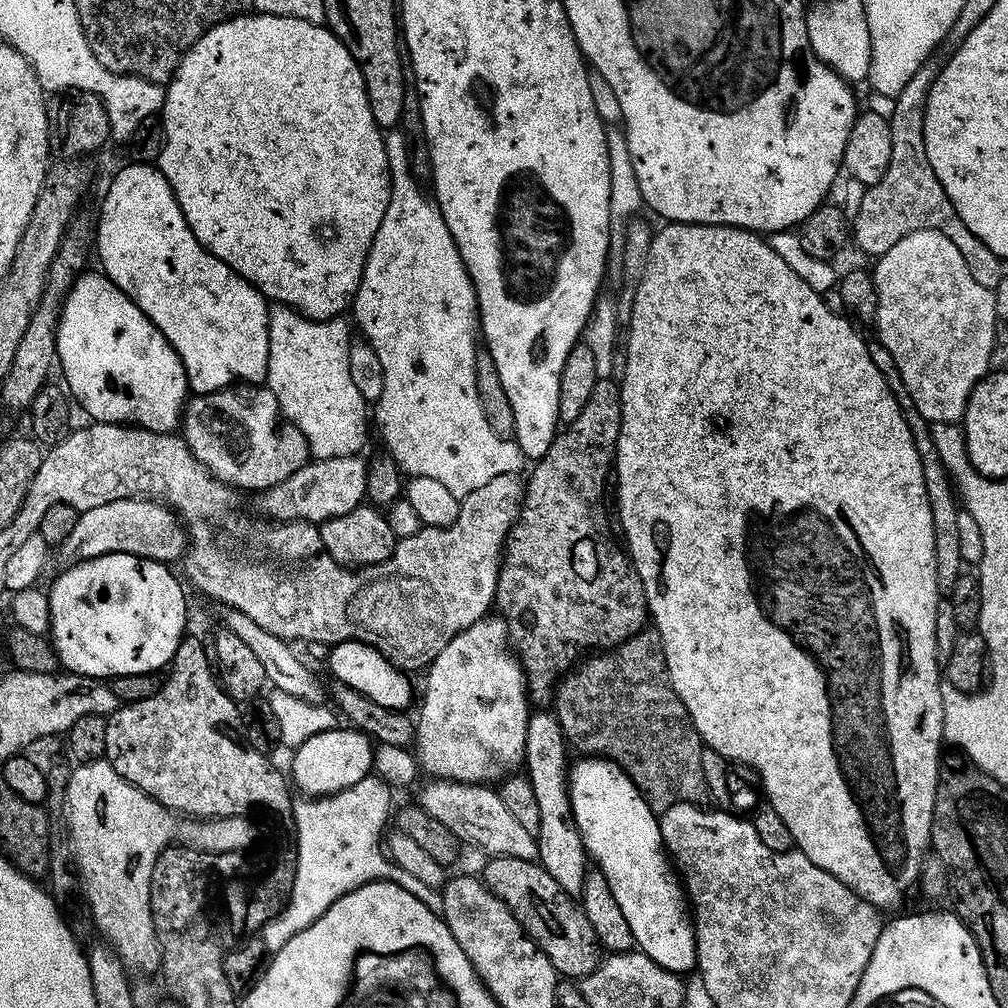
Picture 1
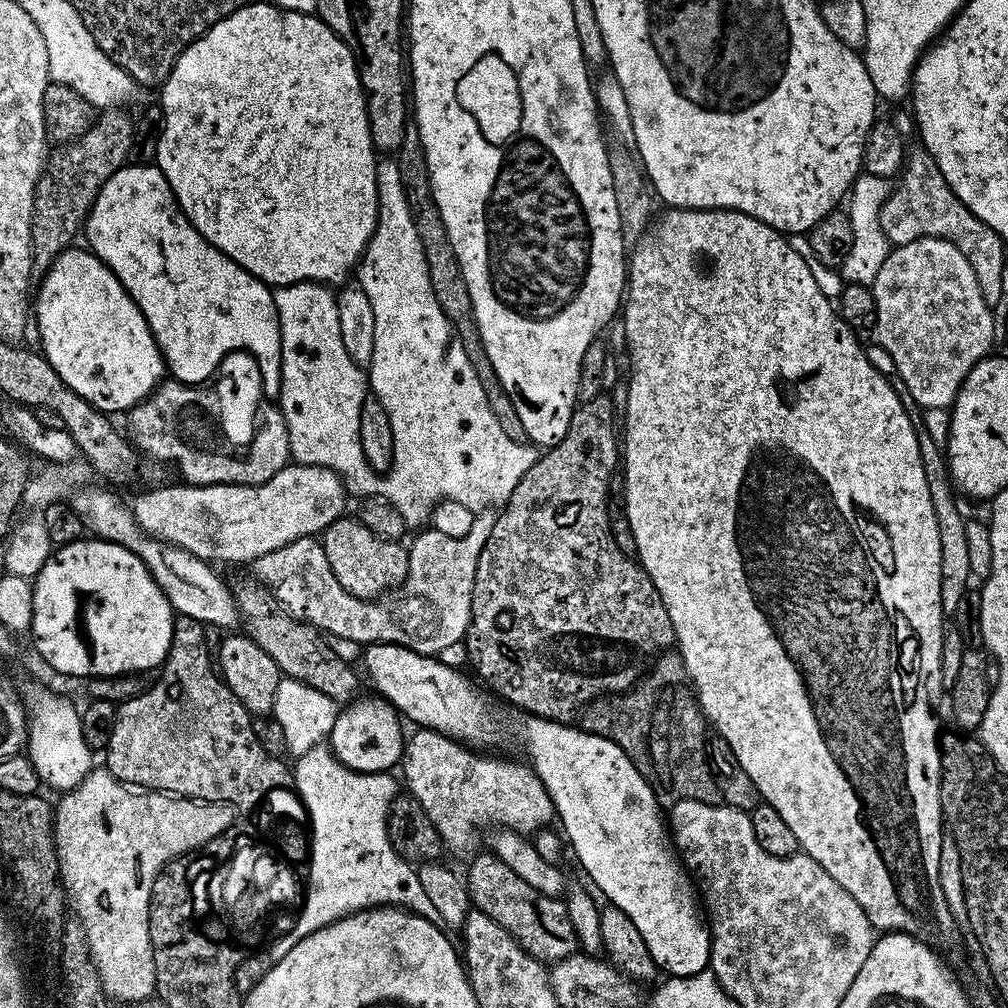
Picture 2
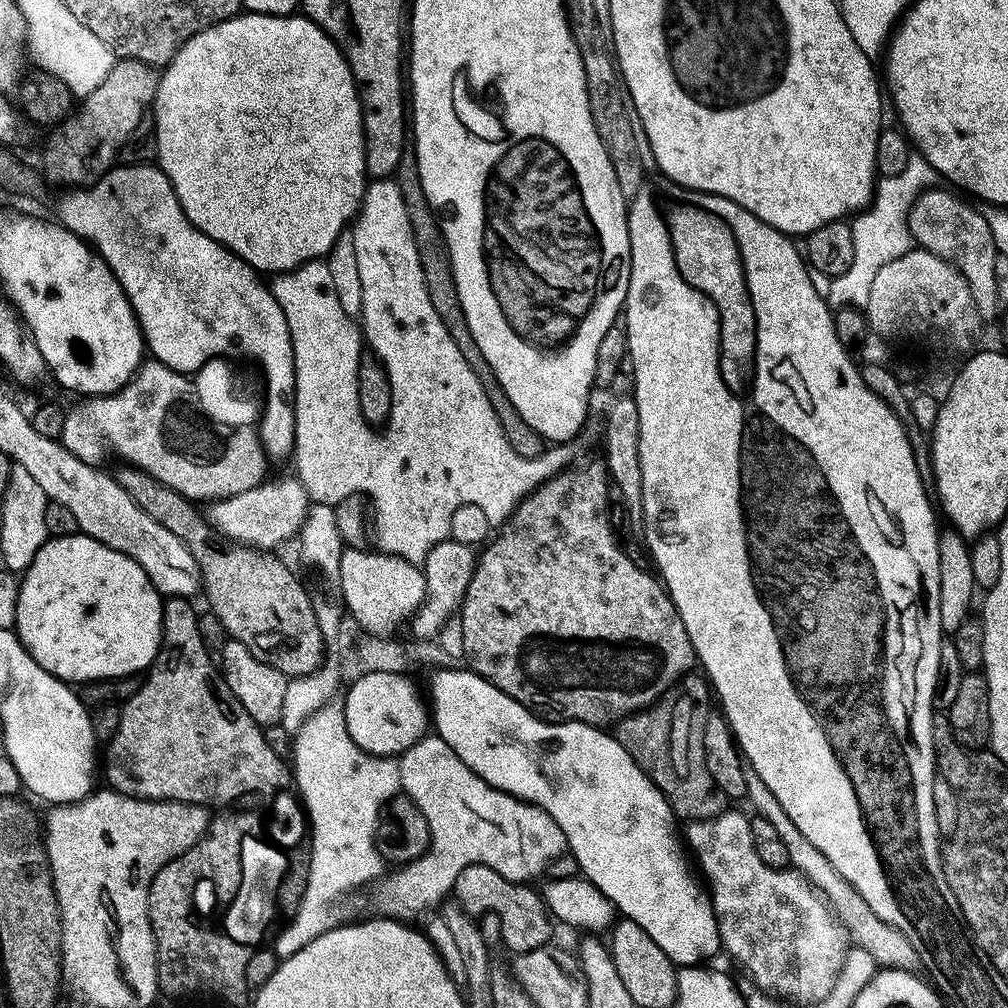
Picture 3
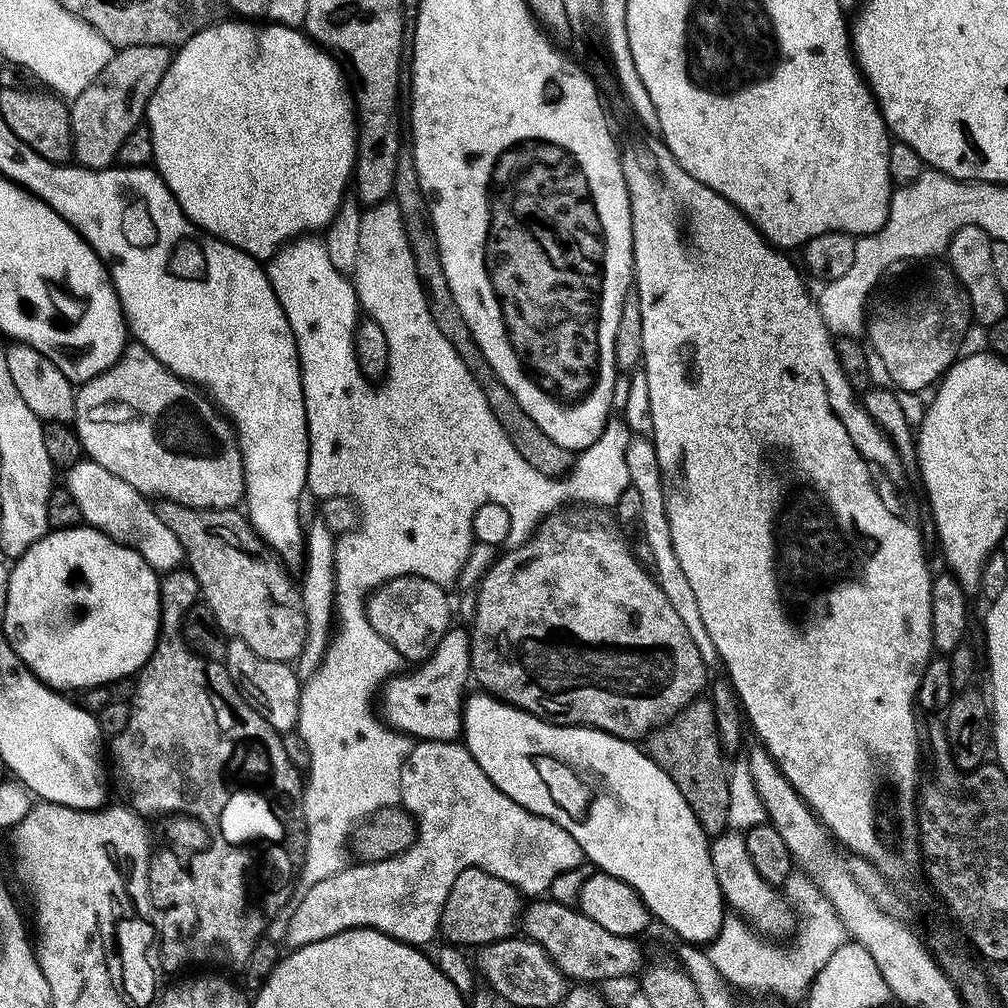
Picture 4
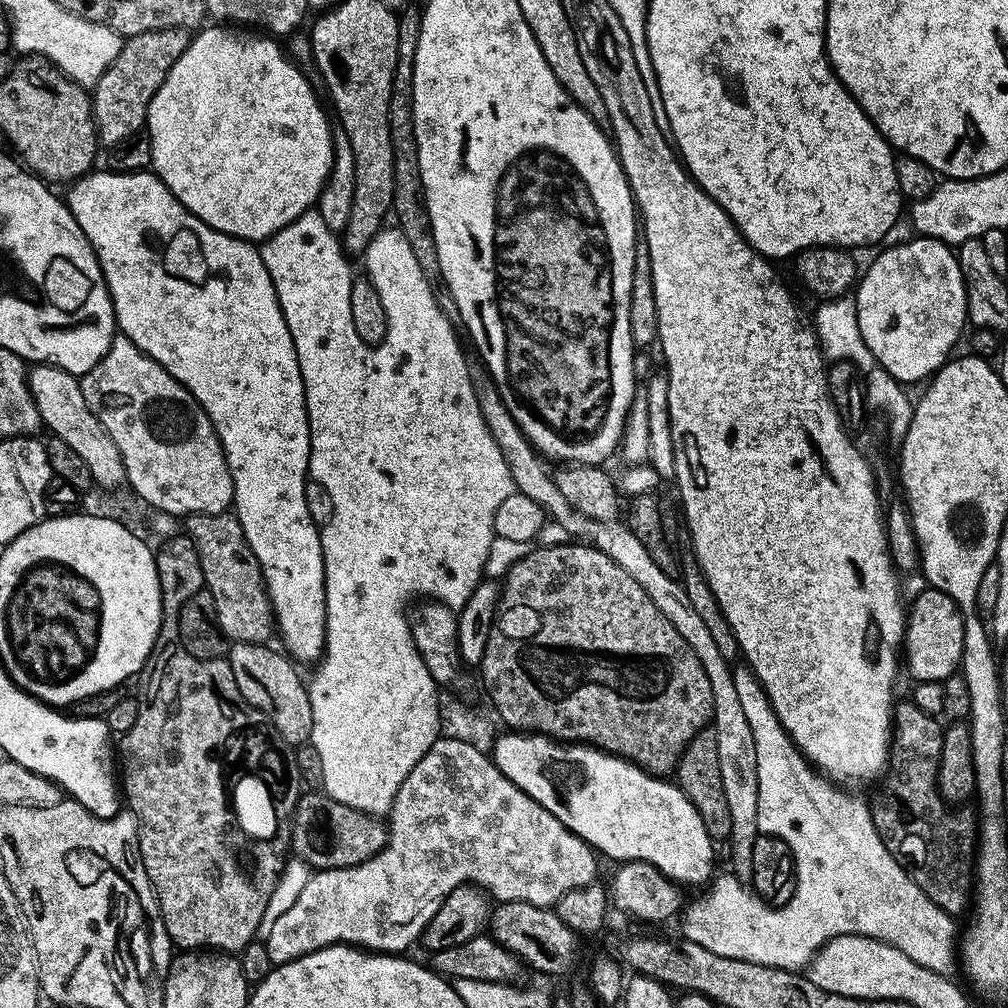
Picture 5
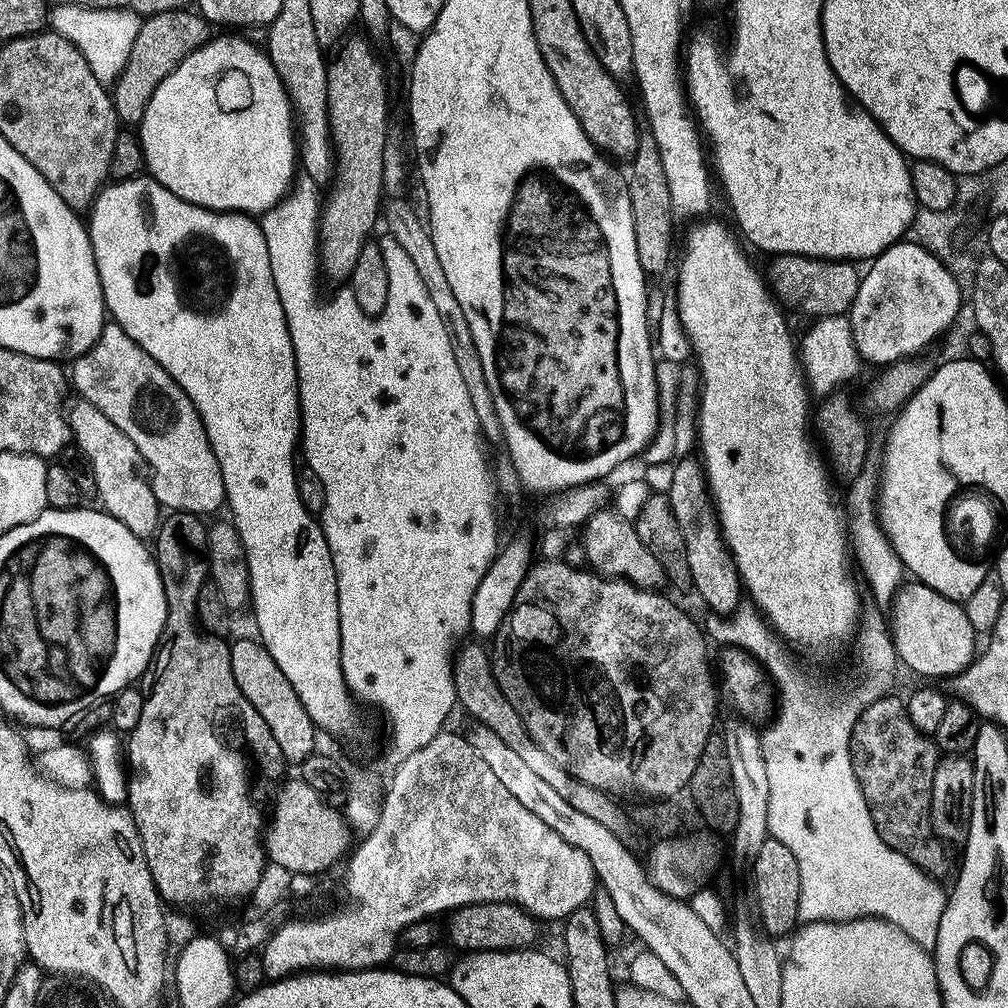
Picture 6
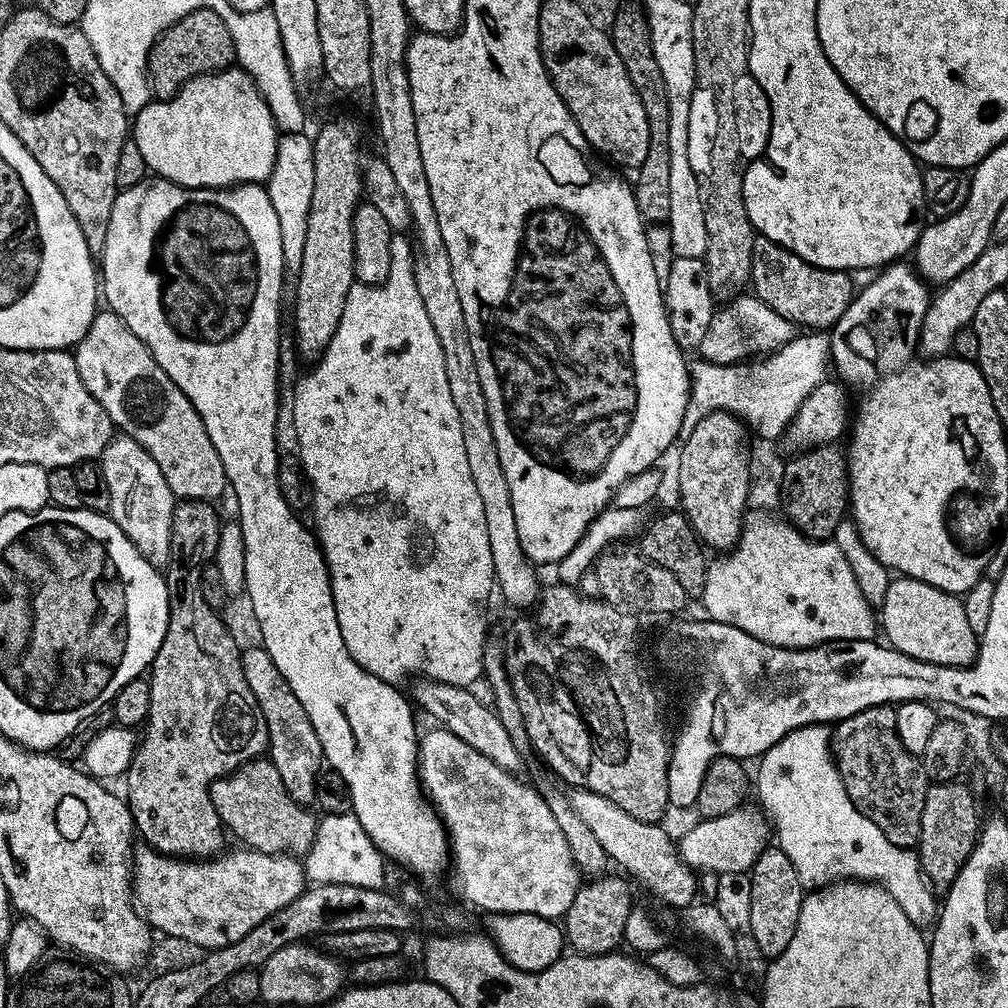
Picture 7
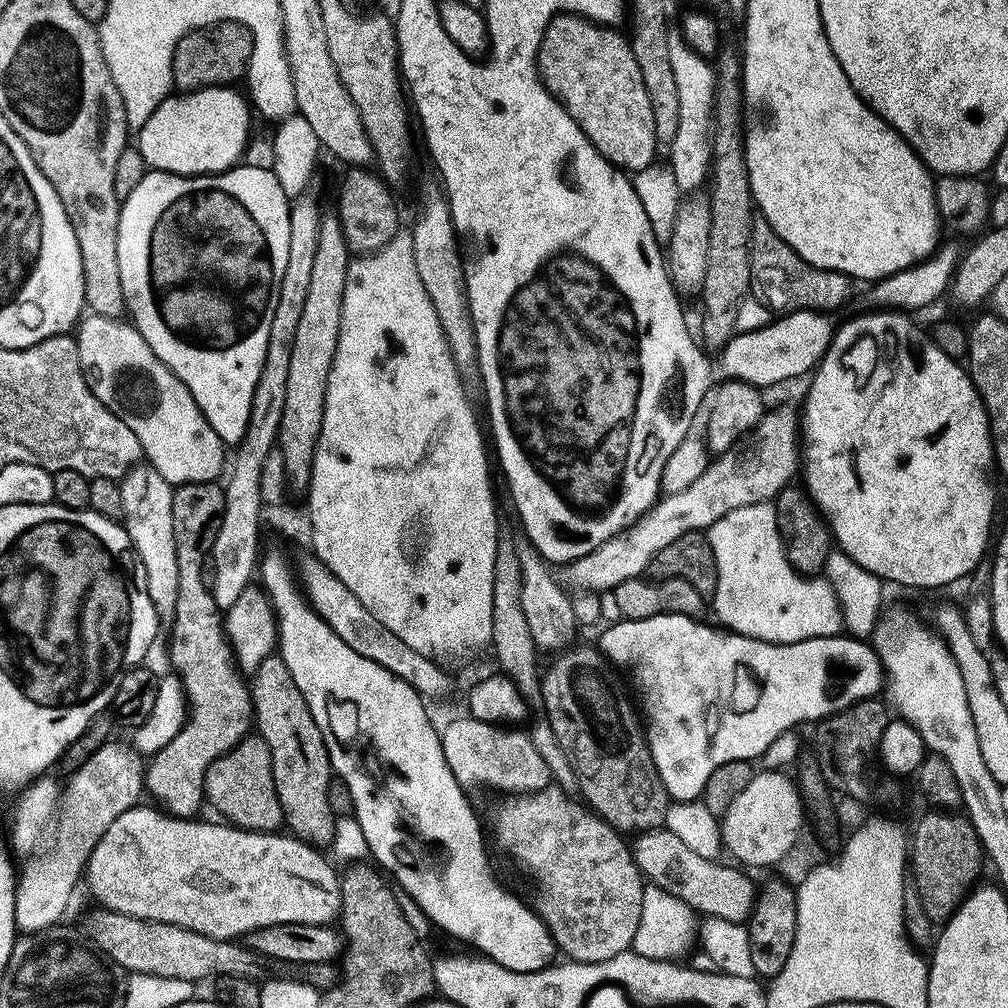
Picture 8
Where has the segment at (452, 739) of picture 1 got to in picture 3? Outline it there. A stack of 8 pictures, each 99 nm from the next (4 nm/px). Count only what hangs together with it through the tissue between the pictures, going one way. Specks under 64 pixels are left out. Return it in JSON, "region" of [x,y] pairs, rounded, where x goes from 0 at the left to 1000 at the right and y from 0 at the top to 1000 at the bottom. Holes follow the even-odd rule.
{"region":[[[426,728],[416,734],[411,740],[407,740],[396,751],[397,781],[400,789],[405,790],[419,804],[423,815],[427,819],[427,835],[425,841],[413,853],[405,857],[396,858],[392,863],[386,864],[372,878],[373,901],[378,910],[409,915],[412,909],[420,907],[424,901],[436,898],[441,892],[440,888],[447,886],[452,879],[454,867],[462,859],[477,857],[486,859],[486,863],[494,863],[498,871],[528,875],[531,869],[540,869],[544,864],[544,857],[550,855],[550,851],[561,848],[563,836],[550,812],[542,808],[532,798],[524,798],[521,794],[515,794],[513,790],[502,788],[490,780],[483,778],[438,732],[432,728]]]}

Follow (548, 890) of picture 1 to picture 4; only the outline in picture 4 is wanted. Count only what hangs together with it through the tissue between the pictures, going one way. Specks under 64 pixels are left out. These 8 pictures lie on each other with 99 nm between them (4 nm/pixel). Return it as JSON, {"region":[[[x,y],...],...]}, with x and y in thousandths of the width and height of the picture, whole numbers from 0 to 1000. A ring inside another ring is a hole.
{"region":[[[463,861],[458,863],[458,867],[454,867],[454,871],[450,871],[450,879],[446,879],[446,887],[437,908],[436,928],[441,929],[448,937],[477,938],[494,935],[496,932],[507,930],[513,924],[517,916],[517,904],[518,887],[513,881],[506,879],[506,875],[498,875],[498,871],[490,871],[490,867],[477,861]]]}

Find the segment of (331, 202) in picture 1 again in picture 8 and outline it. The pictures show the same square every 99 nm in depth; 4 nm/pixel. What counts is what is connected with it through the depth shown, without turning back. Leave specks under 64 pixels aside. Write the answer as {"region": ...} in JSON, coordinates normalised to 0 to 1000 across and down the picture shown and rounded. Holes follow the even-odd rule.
{"region":[[[230,85],[198,87],[195,91],[167,94],[137,129],[137,146],[148,168],[172,171],[178,175],[205,175],[211,171],[225,171],[235,166],[238,154],[246,143],[246,111],[248,103],[234,92]]]}

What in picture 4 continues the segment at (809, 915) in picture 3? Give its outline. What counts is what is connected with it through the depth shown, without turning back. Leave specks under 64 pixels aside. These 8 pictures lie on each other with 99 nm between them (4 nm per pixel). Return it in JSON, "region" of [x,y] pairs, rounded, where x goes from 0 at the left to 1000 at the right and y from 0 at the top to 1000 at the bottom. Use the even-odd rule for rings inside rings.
{"region":[[[719,823],[705,834],[708,865],[715,879],[721,900],[732,906],[751,926],[762,931],[781,930],[788,921],[788,901],[778,894],[773,880],[762,877],[752,863],[748,863],[748,855],[744,855],[744,843],[740,843],[737,828],[730,823]]]}

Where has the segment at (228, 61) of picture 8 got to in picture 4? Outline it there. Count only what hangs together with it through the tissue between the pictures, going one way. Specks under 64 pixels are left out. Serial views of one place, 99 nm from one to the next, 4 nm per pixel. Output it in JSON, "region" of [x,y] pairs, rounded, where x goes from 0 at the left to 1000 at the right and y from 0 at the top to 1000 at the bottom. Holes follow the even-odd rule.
{"region":[[[131,45],[128,48],[121,48],[112,51],[111,57],[105,62],[103,68],[98,71],[93,77],[93,81],[89,81],[89,85],[85,85],[85,89],[81,89],[81,93],[77,93],[77,97],[70,100],[69,114],[71,116],[71,150],[73,152],[73,159],[76,164],[84,167],[106,167],[118,156],[119,146],[125,137],[125,133],[132,131],[135,126],[144,118],[145,108],[147,105],[147,98],[153,93],[153,89],[157,85],[157,81],[162,77],[164,71],[167,70],[169,63],[168,49],[161,45]]]}

